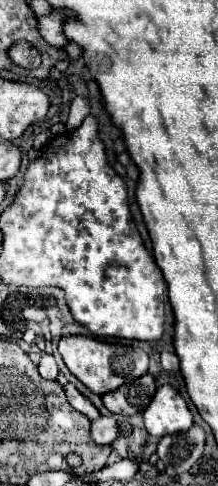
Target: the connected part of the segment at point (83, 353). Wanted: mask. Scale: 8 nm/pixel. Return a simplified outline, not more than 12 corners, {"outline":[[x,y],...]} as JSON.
{"outline":[[61,337],[69,371],[97,395],[149,369],[143,349]]}

